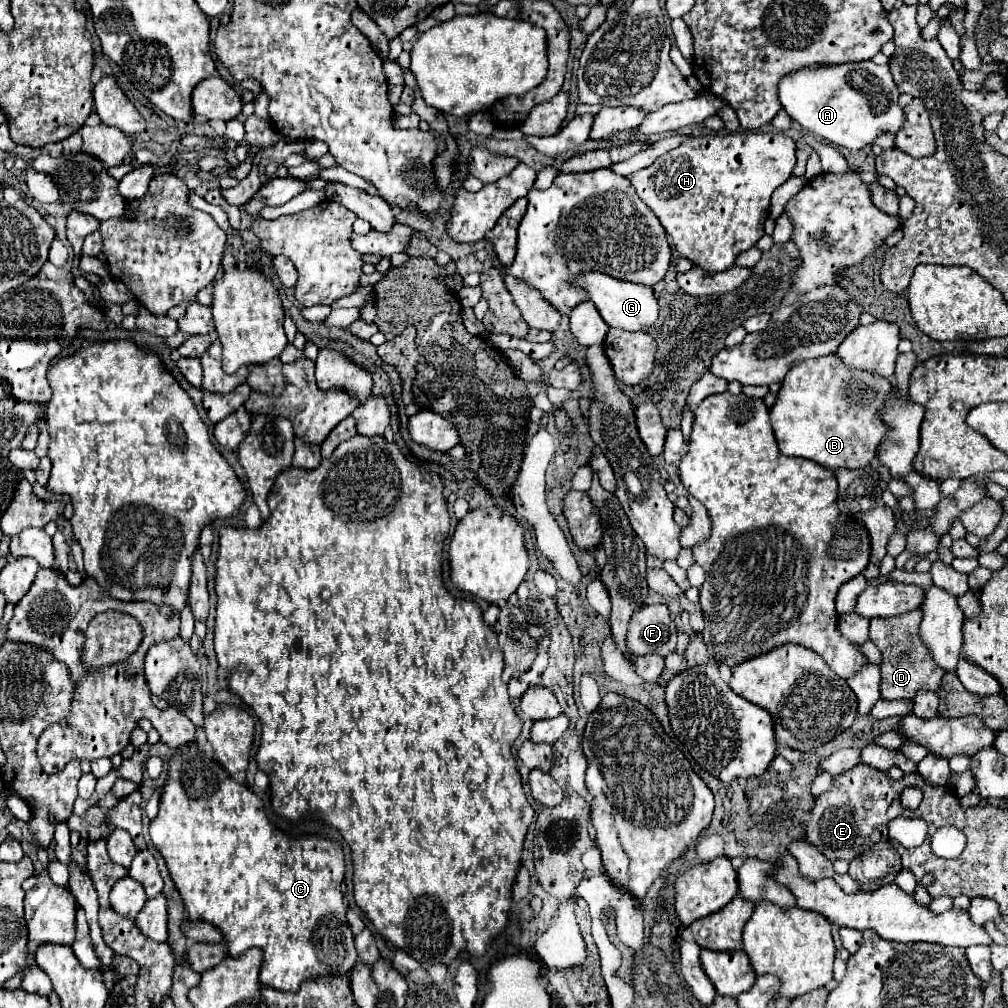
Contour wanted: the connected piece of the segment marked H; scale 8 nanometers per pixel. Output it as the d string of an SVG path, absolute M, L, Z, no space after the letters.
M735 132L735 134L725 134L725 136L713 136L713 134L709 134L709 136L691 136L689 140L681 142L677 148L673 148L667 154L659 156L651 166L647 166L647 168L643 168L639 172L633 172L629 176L629 182L635 186L639 198L661 220L663 228L671 236L671 240L673 240L673 244L675 244L675 248L679 250L681 256L689 258L695 266L703 268L705 272L723 272L723 270L727 270L735 262L737 254L741 254L741 252L749 250L751 246L755 246L755 242L765 234L763 232L763 222L769 216L769 200L771 200L771 194L773 194L773 190L777 186L781 186L785 180L791 178L793 166L795 166L795 142L789 136L781 134L781 132Z

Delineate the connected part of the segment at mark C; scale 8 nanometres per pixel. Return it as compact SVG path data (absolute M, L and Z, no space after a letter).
M195 742L181 746L181 752L175 754L169 762L169 778L167 778L167 784L165 784L163 794L161 794L159 814L155 820L151 820L149 836L151 836L153 846L165 858L169 876L183 898L189 920L203 920L203 922L209 922L211 926L215 926L217 930L221 930L221 934L225 938L227 954L231 958L239 958L241 952L245 952L247 948L253 948L253 946L263 950L263 964L261 964L261 974L259 974L261 986L271 986L271 988L281 990L281 992L297 992L305 980L319 978L323 974L323 970L329 970L331 976L345 976L353 970L353 966L357 962L357 950L353 946L353 934L351 934L351 928L349 928L347 918L345 918L347 910L345 910L343 894L341 894L341 882L345 876L345 862L343 862L341 846L335 844L333 840L323 840L323 838L315 838L315 836L289 838L283 832L279 832L275 826L269 824L259 796L253 794L245 784L235 782L213 758L203 754Z

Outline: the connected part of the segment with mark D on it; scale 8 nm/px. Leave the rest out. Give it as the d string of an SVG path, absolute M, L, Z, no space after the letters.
M915 608L907 614L895 616L895 618L875 618L869 626L869 640L879 648L881 652L881 698L883 700L915 700L915 694L919 690L931 690L937 692L941 686L941 678L945 674L943 668L939 668L929 652L929 648L919 638L919 624L921 624L923 612L921 608Z

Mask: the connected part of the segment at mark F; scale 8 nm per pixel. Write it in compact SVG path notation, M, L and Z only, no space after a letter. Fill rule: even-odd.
M647 604L633 612L627 628L627 648L633 656L671 654L677 644L677 626L665 604Z

